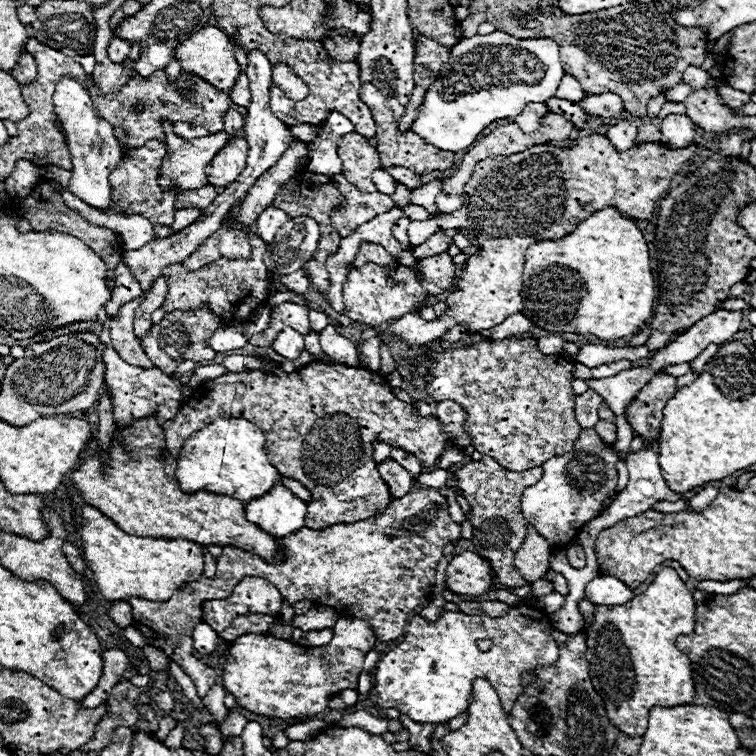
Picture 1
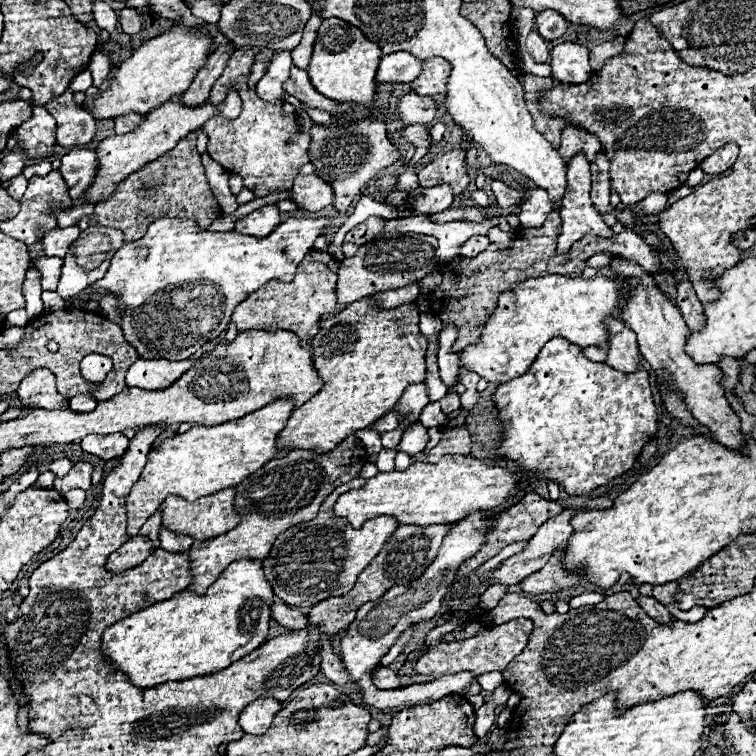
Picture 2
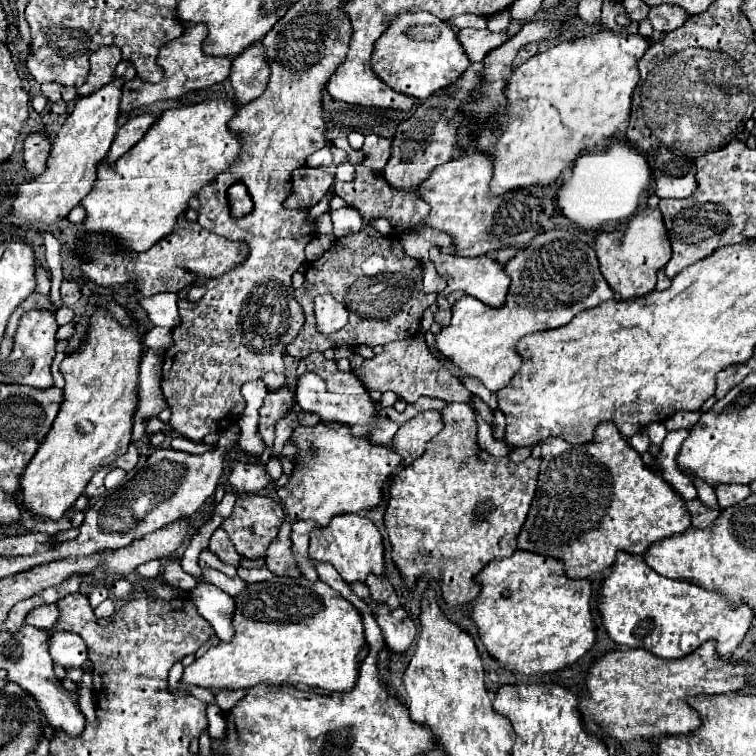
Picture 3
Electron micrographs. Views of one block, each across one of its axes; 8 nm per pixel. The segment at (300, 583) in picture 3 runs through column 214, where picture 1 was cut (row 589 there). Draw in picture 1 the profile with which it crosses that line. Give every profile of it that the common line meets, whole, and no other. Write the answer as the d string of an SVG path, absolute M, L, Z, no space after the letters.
M664 568L650 582L646 592L634 596L630 602L620 606L598 604L594 610L592 624L586 632L586 660L590 664L590 678L604 698L608 718L614 726L620 726L620 732L628 736L642 736L646 732L646 722L652 706L680 706L694 702L694 680L690 670L690 660L674 644L676 636L692 634L694 630L694 612L696 602L686 584L678 578L674 568Z

